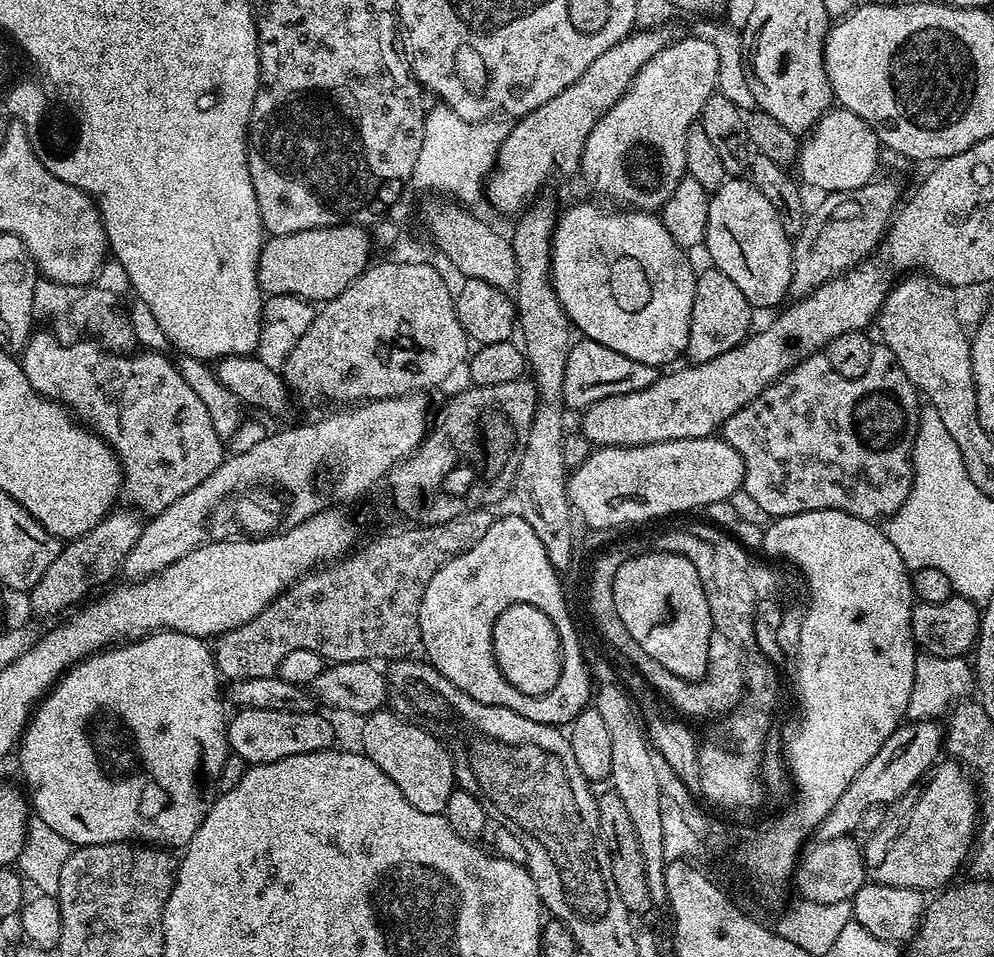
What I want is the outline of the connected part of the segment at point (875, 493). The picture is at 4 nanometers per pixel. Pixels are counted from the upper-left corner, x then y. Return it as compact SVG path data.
M883 346L873 347L870 370L866 370L866 374L862 374L862 378L853 380L842 378L830 366L827 355L819 352L813 356L807 356L790 371L785 372L770 387L767 387L762 394L755 396L746 406L742 406L742 410L736 411L734 415L725 420L722 425L722 438L730 446L734 446L734 450L738 450L744 463L742 489L750 494L771 518L789 516L799 512L813 512L814 510L842 510L846 514L854 514L863 520L876 522L879 521L879 516L881 518L893 516L906 502L912 489L914 464L908 459L913 459L914 445L918 439L916 423L920 420L920 404L922 405L921 397L910 382L910 378L906 378L902 366L898 366L898 358L894 358L890 349Z

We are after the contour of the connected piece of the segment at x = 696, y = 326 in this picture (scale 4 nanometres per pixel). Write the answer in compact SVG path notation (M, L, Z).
M705 266L699 269L694 286L694 306L690 310L690 334L688 335L687 359L693 364L710 362L726 350L734 350L748 339L753 331L754 309L746 294L722 274L722 270Z

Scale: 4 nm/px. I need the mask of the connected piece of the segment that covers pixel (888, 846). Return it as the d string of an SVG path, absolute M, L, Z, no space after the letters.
M944 758L920 780L920 790L911 789L903 800L918 804L906 834L900 838L900 807L888 812L880 829L863 845L864 867L869 881L898 886L940 890L957 879L956 871L965 867L976 839L978 827L978 789L963 764Z

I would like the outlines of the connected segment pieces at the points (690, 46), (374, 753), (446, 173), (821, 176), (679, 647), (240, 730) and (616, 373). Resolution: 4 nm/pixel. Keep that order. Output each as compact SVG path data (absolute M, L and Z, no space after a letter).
M699 34L688 36L685 40L673 39L632 79L632 85L598 118L590 138L584 143L584 153L580 159L579 175L596 192L609 196L612 200L621 200L621 205L636 210L659 210L666 198L674 194L678 182L686 174L686 134L699 117L706 98L717 91L716 74L720 71L718 50Z
M391 710L370 712L363 717L360 728L360 744L364 755L386 774L402 790L406 802L422 814L441 814L450 794L457 787L456 771L452 765L452 755L448 747L429 729L397 716Z
M439 102L433 105L424 114L422 150L412 171L415 183L420 183L424 188L433 188L438 192L436 194L443 194L453 201L472 206L479 196L481 199L486 181L496 167L496 155L506 138L509 125L500 118L470 122L466 118L458 118L450 106Z
M833 107L807 133L805 140L798 151L799 179L805 185L808 183L810 187L817 188L820 194L858 190L858 186L866 186L877 175L876 167L882 153L880 140L873 128L850 110Z
M643 550L629 557L614 575L613 582L614 607L622 618L623 625L630 630L633 640L640 651L660 664L678 678L700 676L700 672L708 669L708 651L711 640L711 612L702 588L702 580L694 563L678 553L659 550Z
M242 708L233 711L230 719L226 724L228 733L228 748L235 755L241 756L249 766L253 764L269 764L270 762L278 762L287 756L294 754L310 754L311 752L323 752L331 749L332 744L332 724L324 716L319 716L319 711L299 712L298 714L290 714L282 710L254 710L253 708Z
M583 338L577 341L577 344L575 341L569 347L566 358L566 378L562 382L565 409L583 410L594 402L602 402L602 398L646 390L646 386L650 386L657 378L657 365L634 362L634 358L626 358L626 354L618 354L618 350L610 350L610 346L602 346L602 342Z

